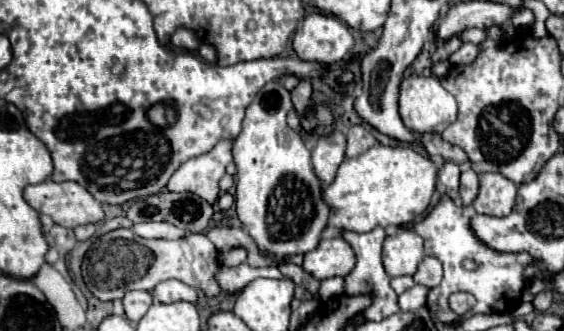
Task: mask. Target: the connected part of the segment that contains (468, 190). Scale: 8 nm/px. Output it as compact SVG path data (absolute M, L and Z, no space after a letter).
M473 169L461 173L461 203L471 205L479 193L479 175Z

